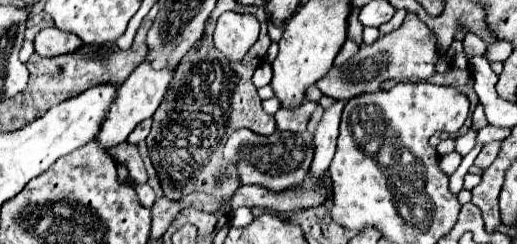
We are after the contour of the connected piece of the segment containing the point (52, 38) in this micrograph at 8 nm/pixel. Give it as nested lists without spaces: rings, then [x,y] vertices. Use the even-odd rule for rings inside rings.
[[[45,28],[35,36],[35,52],[39,56],[63,56],[69,52],[77,52],[83,42],[79,36],[71,32],[61,32],[59,28]]]

